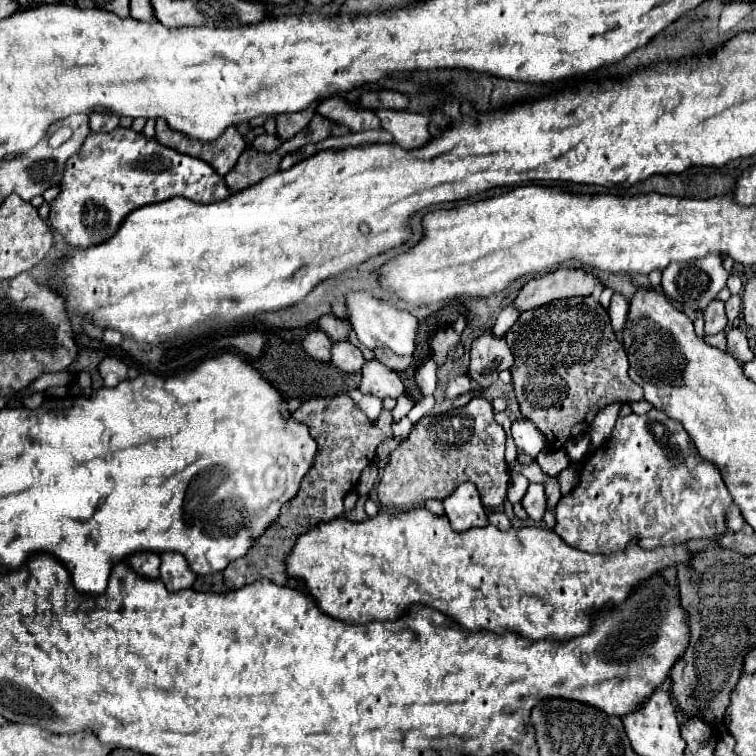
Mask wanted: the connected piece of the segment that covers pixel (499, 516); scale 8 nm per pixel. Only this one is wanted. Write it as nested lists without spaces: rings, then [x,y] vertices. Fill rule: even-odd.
[[[490,511],[490,513],[488,513],[488,521],[490,521],[492,525],[500,527],[500,531],[506,531],[508,527],[512,527],[512,523],[510,523],[510,519],[506,517],[504,511]]]

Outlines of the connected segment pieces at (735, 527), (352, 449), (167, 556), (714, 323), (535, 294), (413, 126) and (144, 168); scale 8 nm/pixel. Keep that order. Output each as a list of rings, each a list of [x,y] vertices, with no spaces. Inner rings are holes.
[[[730,505],[728,507],[728,529],[730,531],[740,531],[742,525],[746,525],[744,517],[740,515],[740,509],[736,505]]]
[[[340,393],[336,397],[318,397],[302,403],[294,413],[292,419],[298,423],[304,423],[312,437],[318,443],[318,451],[314,457],[314,463],[310,471],[304,475],[300,483],[300,491],[296,497],[292,497],[282,509],[278,519],[264,531],[262,537],[254,541],[254,547],[248,549],[244,557],[234,559],[224,569],[224,585],[226,589],[238,589],[244,587],[256,579],[270,579],[278,585],[298,589],[302,593],[308,593],[306,583],[302,579],[296,579],[288,575],[286,571],[286,557],[292,551],[296,539],[302,533],[308,533],[312,527],[316,527],[320,521],[332,521],[338,519],[344,513],[342,501],[344,497],[358,485],[360,473],[364,467],[370,465],[370,461],[376,455],[376,449],[386,439],[392,439],[392,411],[382,411],[376,421],[370,421],[352,401],[346,393]]]
[[[164,553],[164,557],[160,557],[160,579],[170,593],[176,593],[182,589],[190,589],[196,577],[188,573],[184,557],[176,557],[176,553]]]
[[[716,299],[704,311],[704,331],[706,331],[706,335],[716,335],[716,333],[726,329],[728,317],[726,317],[726,307],[724,305],[726,305],[724,301]]]
[[[558,269],[544,277],[530,279],[512,305],[518,313],[524,313],[556,299],[590,295],[596,285],[600,285],[600,281],[590,273],[584,273],[580,269]]]
[[[380,109],[376,111],[376,115],[382,121],[382,129],[388,131],[402,149],[408,149],[408,151],[418,149],[430,141],[428,117],[420,113]]]
[[[116,127],[110,133],[90,133],[80,153],[72,155],[68,161],[64,181],[60,183],[60,195],[50,205],[50,225],[64,235],[70,247],[90,247],[110,239],[118,231],[118,223],[122,223],[124,215],[128,215],[130,211],[178,195],[196,199],[200,203],[216,203],[232,197],[234,193],[228,189],[224,177],[218,175],[206,161],[168,149],[156,139],[146,139],[142,133],[124,127]]]

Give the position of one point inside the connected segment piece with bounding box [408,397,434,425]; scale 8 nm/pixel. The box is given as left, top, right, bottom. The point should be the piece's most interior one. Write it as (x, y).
(426, 404)

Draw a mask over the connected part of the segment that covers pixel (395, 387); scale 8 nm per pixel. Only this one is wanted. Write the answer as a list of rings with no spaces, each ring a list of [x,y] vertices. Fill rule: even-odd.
[[[372,359],[372,361],[366,361],[362,367],[360,391],[364,395],[374,395],[378,399],[384,399],[384,397],[398,399],[404,393],[404,385],[396,371],[390,371],[380,361]]]

